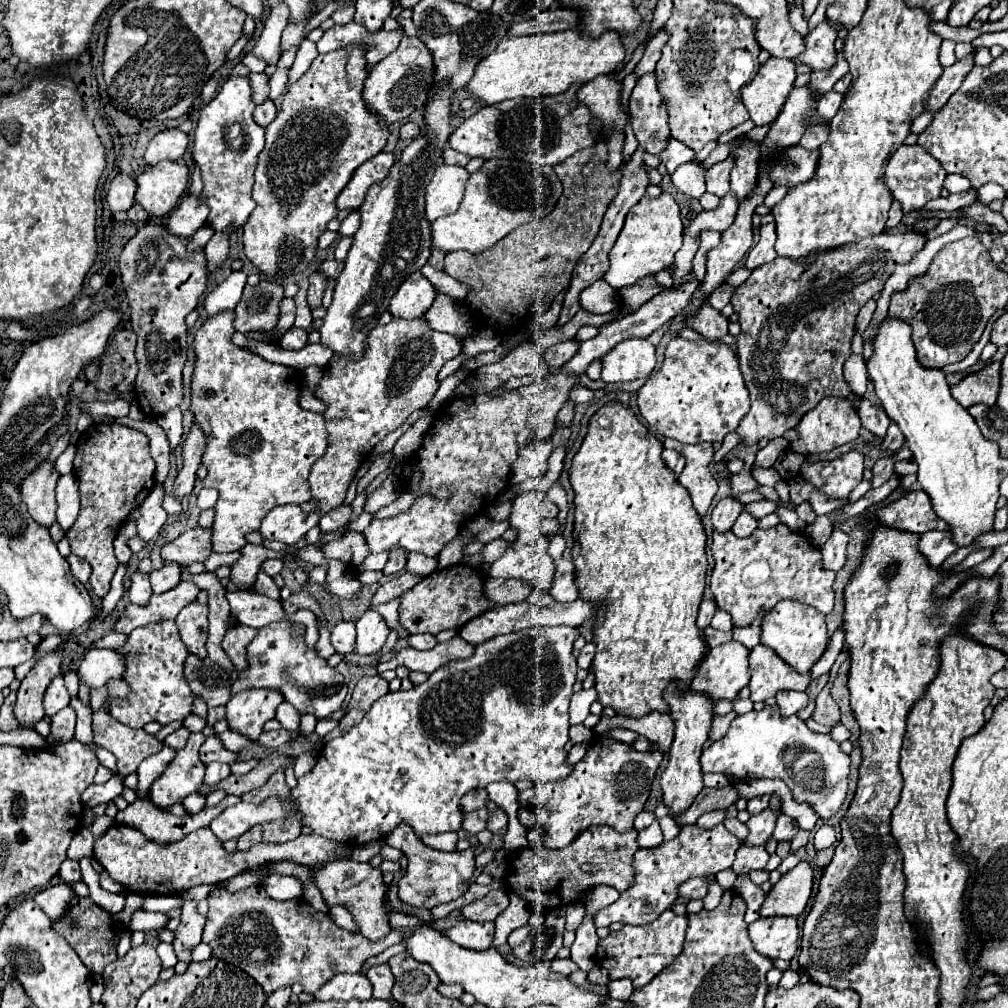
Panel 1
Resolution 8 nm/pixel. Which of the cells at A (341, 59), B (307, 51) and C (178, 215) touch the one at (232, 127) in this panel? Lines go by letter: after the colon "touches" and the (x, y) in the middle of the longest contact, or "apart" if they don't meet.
A: touches (254, 178)
B: apart
C: touches (207, 206)

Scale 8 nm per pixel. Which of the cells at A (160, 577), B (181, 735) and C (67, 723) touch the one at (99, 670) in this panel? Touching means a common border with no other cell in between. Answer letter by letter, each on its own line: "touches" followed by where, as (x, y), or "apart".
A: apart
B: apart
C: apart

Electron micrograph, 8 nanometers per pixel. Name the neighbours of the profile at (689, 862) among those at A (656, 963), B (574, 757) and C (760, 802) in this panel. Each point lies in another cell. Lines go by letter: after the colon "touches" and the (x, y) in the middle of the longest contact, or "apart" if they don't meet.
A: touches (648, 922)
B: apart
C: apart

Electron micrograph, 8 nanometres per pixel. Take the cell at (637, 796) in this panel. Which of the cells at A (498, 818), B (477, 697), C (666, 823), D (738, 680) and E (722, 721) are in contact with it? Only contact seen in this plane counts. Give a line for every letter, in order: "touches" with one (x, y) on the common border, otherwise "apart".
A: apart
B: touches (557, 781)
C: apart
D: apart
E: apart

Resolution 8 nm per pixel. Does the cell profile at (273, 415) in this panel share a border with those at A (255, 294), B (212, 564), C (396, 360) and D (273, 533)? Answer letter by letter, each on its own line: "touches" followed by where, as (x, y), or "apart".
A: touches (232, 321)
B: touches (225, 553)
C: touches (320, 458)
D: touches (274, 508)

